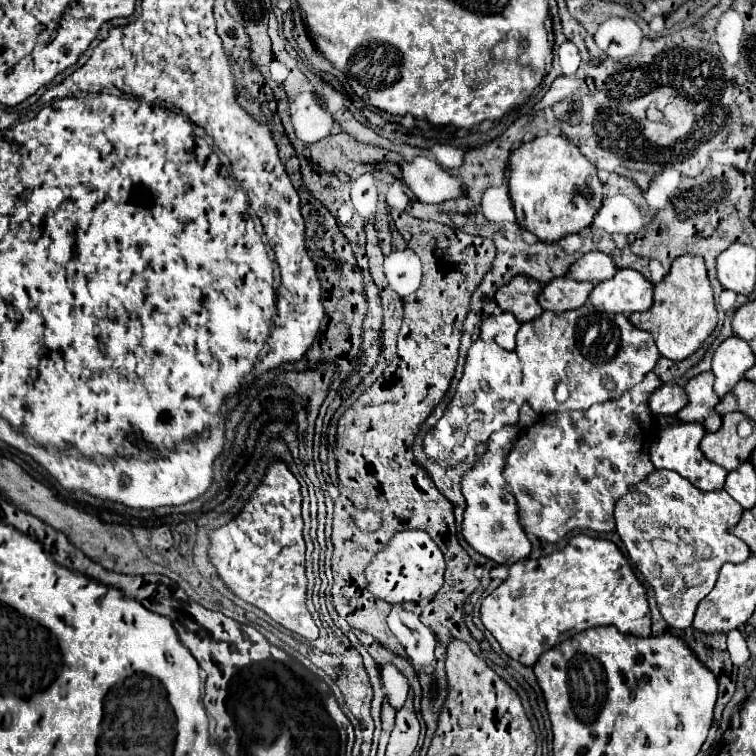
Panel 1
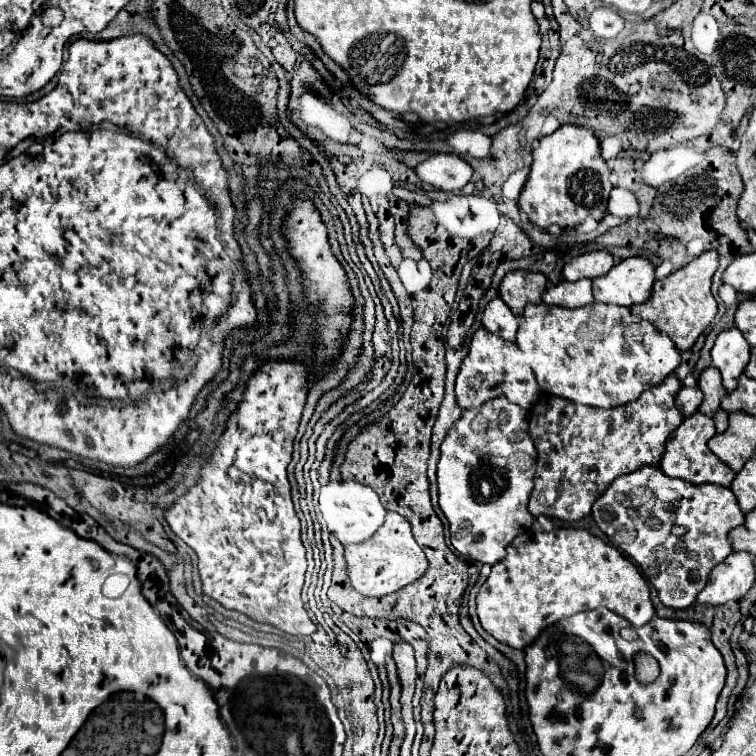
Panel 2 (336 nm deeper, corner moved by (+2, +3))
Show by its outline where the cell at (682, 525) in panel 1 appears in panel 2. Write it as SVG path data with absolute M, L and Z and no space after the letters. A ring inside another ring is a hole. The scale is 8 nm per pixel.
M642 467L626 477L618 477L592 507L594 521L608 535L614 547L638 563L644 577L656 587L660 601L672 609L688 609L696 595L706 587L710 571L730 553L728 533L744 523L744 513L734 501L734 493L720 485L692 485L684 479L666 477L658 467Z

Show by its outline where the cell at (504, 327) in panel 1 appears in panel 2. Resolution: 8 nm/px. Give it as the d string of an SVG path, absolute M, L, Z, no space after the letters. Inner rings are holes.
M496 297L492 299L482 315L482 323L490 333L498 333L508 341L516 339L516 329L518 329L518 319L512 315L508 305Z

